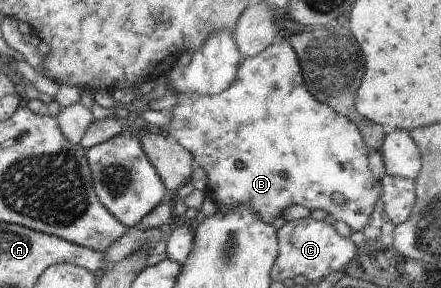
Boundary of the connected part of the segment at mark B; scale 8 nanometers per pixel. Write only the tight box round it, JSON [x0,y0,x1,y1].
[164,41,382,232]

